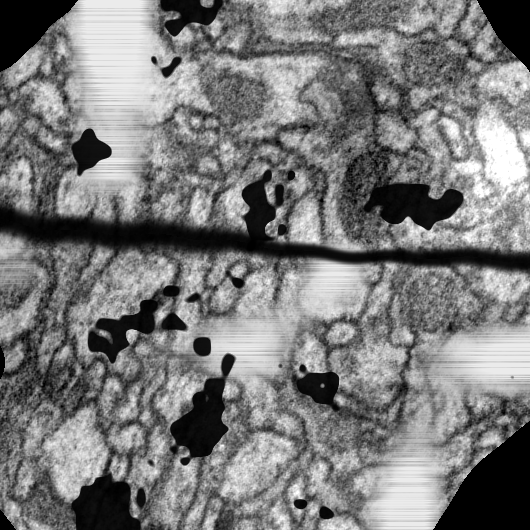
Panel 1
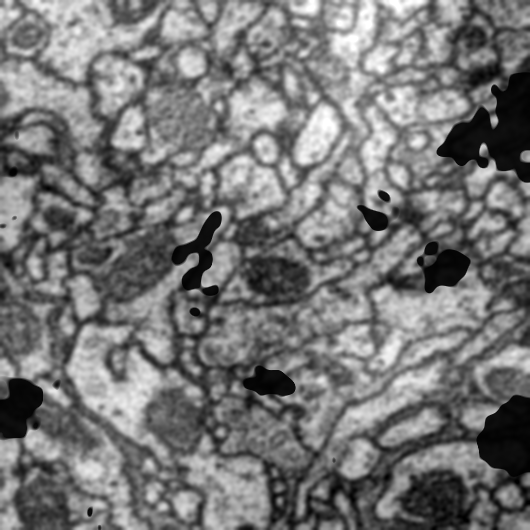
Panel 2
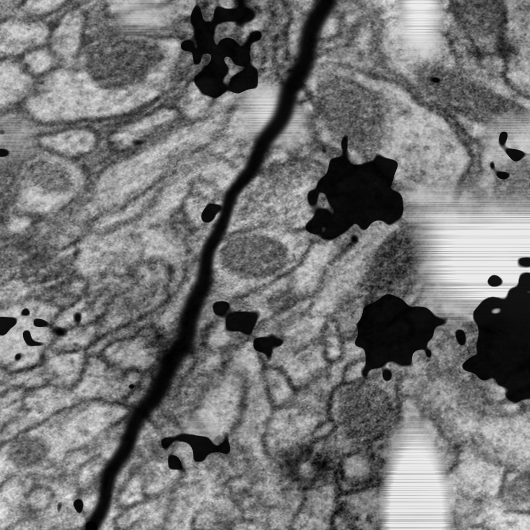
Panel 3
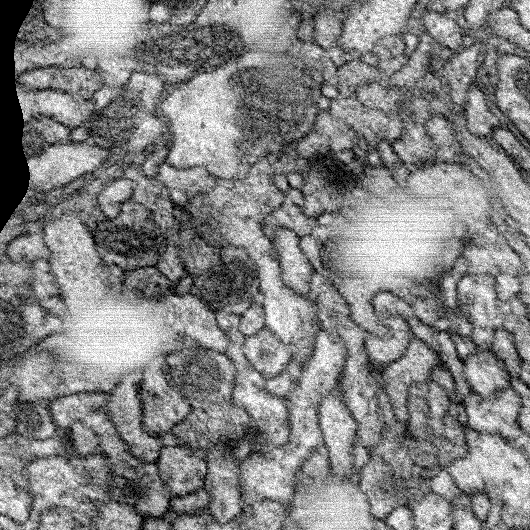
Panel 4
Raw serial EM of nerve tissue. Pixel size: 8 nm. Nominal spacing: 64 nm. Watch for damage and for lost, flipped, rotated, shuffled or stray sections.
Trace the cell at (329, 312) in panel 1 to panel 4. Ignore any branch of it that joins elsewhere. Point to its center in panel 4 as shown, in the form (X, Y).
(268, 357)

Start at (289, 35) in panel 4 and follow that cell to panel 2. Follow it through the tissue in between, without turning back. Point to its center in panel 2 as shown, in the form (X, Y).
(153, 489)

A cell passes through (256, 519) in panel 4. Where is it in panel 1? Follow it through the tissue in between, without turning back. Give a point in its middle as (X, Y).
(418, 412)

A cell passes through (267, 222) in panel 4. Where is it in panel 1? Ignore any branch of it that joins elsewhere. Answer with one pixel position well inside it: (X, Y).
(302, 179)

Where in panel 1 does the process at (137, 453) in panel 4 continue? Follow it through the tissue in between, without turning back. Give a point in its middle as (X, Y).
(501, 277)

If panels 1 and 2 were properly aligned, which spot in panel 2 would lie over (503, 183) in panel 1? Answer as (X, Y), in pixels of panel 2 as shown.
(23, 191)

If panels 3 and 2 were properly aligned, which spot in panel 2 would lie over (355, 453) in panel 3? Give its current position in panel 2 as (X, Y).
(193, 77)

